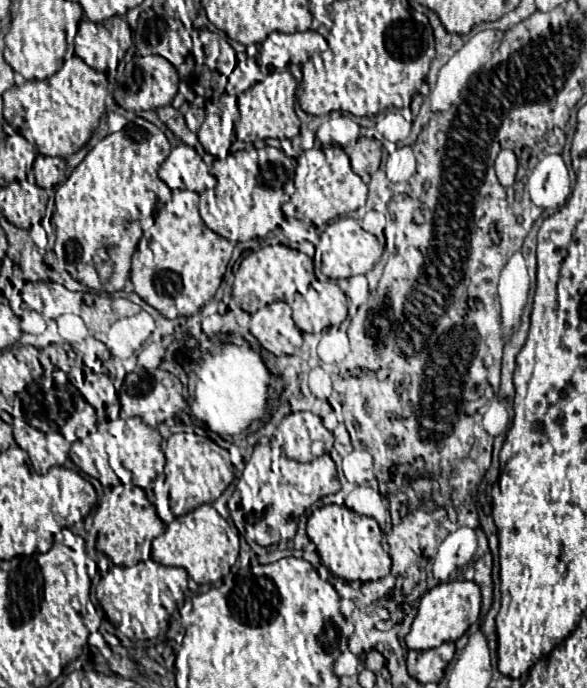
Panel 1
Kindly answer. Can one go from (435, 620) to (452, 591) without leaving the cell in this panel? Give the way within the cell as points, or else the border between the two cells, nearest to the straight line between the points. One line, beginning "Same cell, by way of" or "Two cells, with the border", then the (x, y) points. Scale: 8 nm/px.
Same cell, by way of (448, 619)

